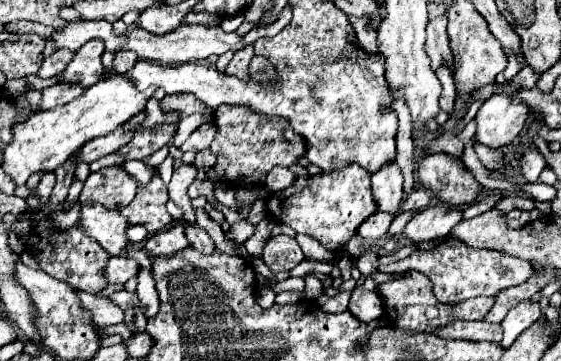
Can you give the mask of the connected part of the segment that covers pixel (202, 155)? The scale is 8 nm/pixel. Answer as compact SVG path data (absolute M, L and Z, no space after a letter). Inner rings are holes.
M201 150L195 156L195 166L197 168L211 168L215 164L215 154L211 154L211 150Z

